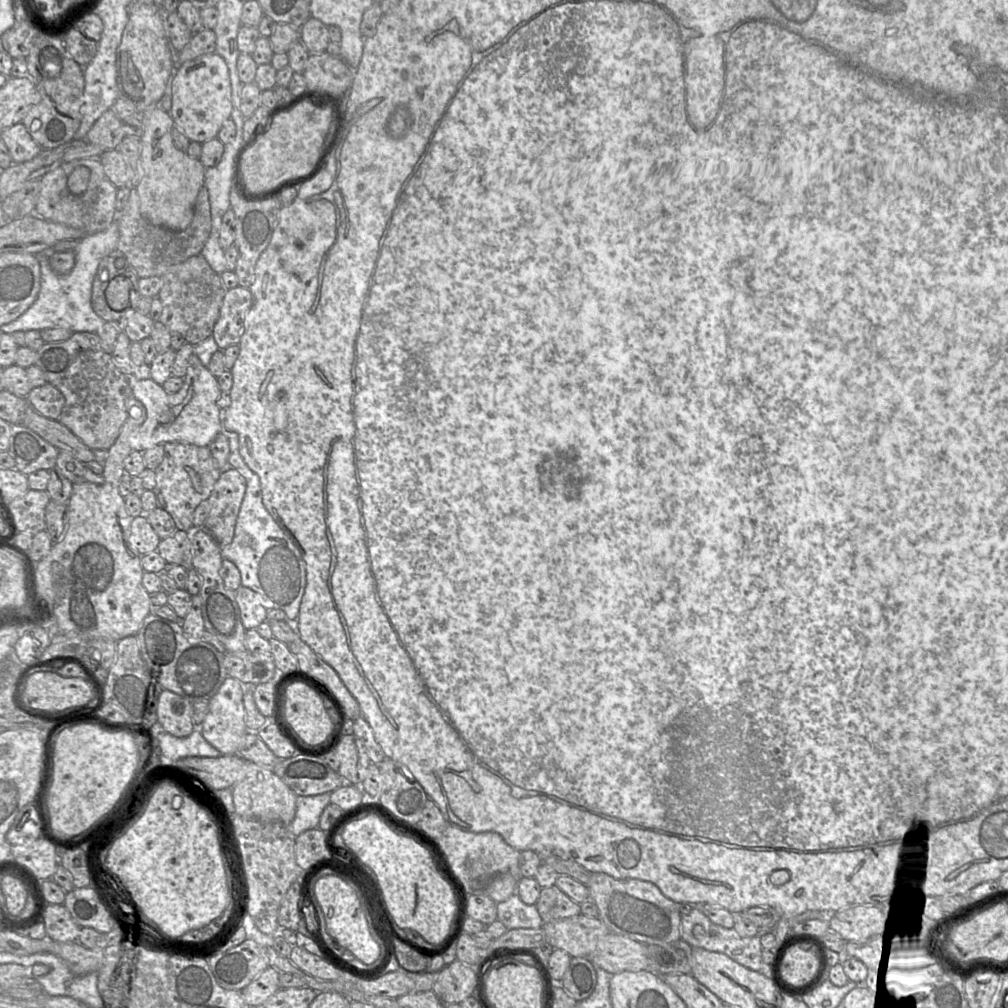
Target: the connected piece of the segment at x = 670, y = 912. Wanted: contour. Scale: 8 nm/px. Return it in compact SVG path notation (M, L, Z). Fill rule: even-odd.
M595 872L588 883L589 898L598 908L598 918L610 932L626 936L643 944L663 945L680 939L680 904L667 896L649 881L615 879Z

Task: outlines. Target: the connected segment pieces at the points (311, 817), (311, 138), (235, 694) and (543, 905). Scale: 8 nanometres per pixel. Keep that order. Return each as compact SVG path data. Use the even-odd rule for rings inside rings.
M330 793L297 797L296 812L289 824L289 831L299 836L306 830L318 828L321 813L328 804L330 804Z
M308 102L278 114L268 131L242 157L240 168L247 191L252 195L262 195L286 183L308 178L321 162L329 123L329 111Z
M228 677L222 683L218 692L208 701L208 713L206 714L201 726L196 728L196 729L200 730L200 732L202 733L202 736L205 738L205 740L208 743L210 743L214 748L216 748L219 752L221 752L223 755L234 755L234 754L236 754L237 751L240 749L241 743L243 742L243 738L245 737L246 733L248 732L246 724L245 724L245 709L244 709L244 705L243 705L243 696L245 694L245 689L247 687L254 687L254 686L246 686L241 681Z
M555 885L542 888L535 904L544 923L580 914L580 904L570 899Z

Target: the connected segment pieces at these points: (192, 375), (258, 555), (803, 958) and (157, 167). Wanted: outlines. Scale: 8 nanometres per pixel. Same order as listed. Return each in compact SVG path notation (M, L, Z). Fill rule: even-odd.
M193 355L189 359L186 375L183 378L181 389L173 394L167 393L163 387L152 379L130 380L129 385L134 397L140 401L146 409L146 419L143 424L135 430L129 438L129 444L133 451L144 452L159 444L171 442L192 444L199 447L208 446L222 429L222 412L217 406L217 400L222 395L217 378L214 377L200 359Z
M226 433L230 441L227 465L245 478L246 491L237 516L233 540L221 548L221 555L223 559L236 565L241 574L241 586L259 594L267 610L282 610L286 613L287 620L296 621L307 583L306 564L301 552L264 506L260 479L241 457L237 434Z
M804 943L795 945L786 952L781 965L781 974L790 983L805 986L816 977L819 967L817 948Z
M155 108L141 113L141 180L136 186L140 213L152 225L183 231L193 220L195 202L204 187L206 168L199 159L191 158L175 147L171 135L174 121L169 112Z

